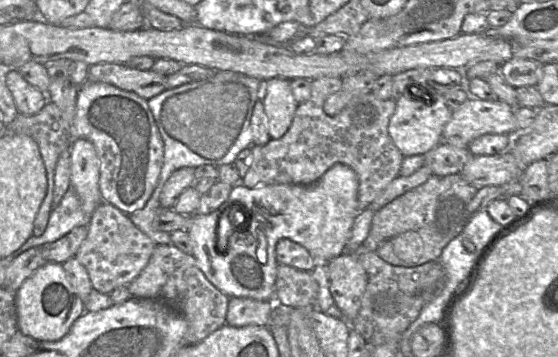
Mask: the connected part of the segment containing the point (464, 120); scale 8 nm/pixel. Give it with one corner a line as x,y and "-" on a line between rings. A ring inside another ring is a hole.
469,97
458,109
453,110
450,121
445,125
442,142
458,148
468,148
470,142
484,134
516,134
515,108
500,100
487,101

